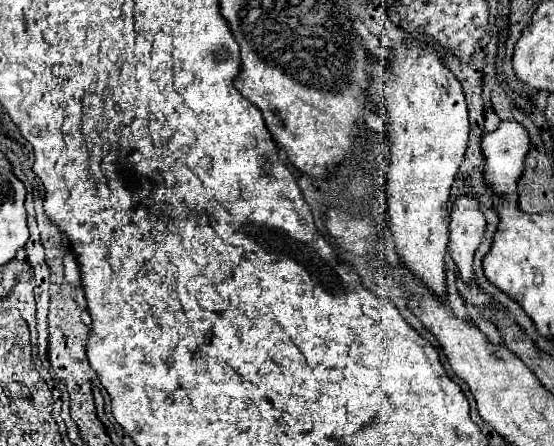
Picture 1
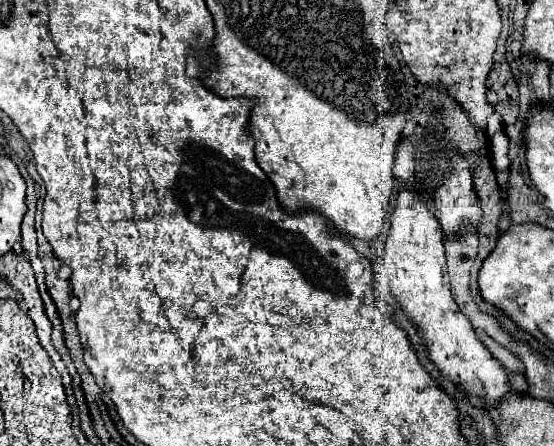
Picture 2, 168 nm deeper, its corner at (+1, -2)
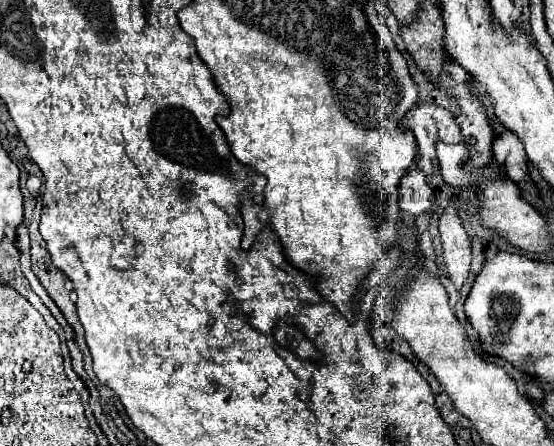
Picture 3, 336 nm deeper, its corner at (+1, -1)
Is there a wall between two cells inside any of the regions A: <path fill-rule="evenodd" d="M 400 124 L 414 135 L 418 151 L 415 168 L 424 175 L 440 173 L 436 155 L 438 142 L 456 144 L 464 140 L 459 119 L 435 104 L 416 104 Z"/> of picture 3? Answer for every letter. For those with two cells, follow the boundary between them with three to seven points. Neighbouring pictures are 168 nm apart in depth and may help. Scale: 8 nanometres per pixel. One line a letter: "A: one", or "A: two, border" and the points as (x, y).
A: one

